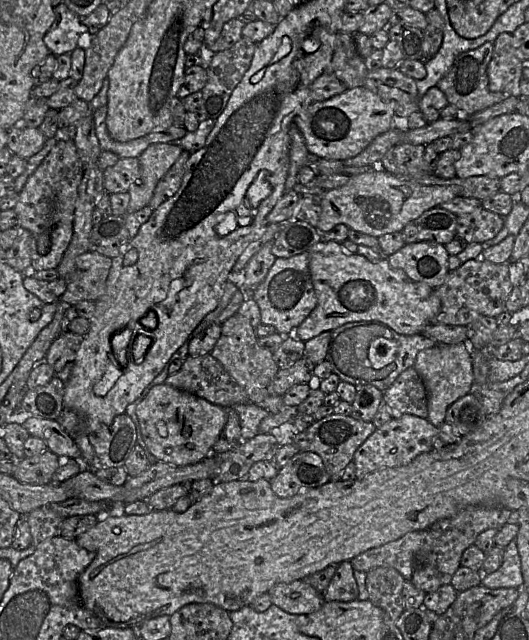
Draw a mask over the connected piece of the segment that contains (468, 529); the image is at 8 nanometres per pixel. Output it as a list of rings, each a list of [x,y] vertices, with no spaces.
[[[468,506],[452,518],[442,519],[424,530],[411,531],[402,537],[381,546],[368,549],[350,560],[353,570],[368,572],[377,567],[392,567],[406,581],[425,593],[436,591],[439,587],[451,583],[456,570],[461,566],[461,556],[469,546],[474,545],[477,536],[487,529],[500,529],[508,523],[512,510],[503,507]]]

